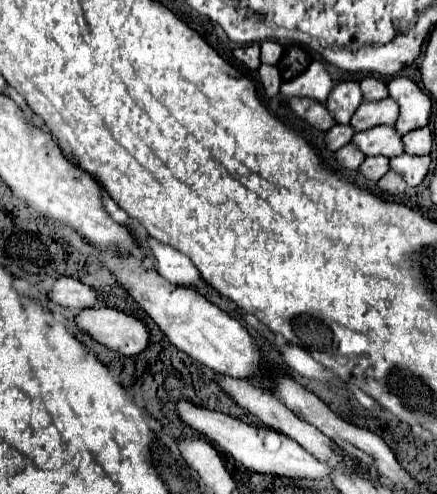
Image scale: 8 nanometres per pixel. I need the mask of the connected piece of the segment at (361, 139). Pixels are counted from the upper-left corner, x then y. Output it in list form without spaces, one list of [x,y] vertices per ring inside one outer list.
[[[378,125],[366,131],[360,131],[352,137],[352,143],[366,155],[384,155],[384,157],[396,157],[402,155],[402,137],[396,133],[394,127]]]

